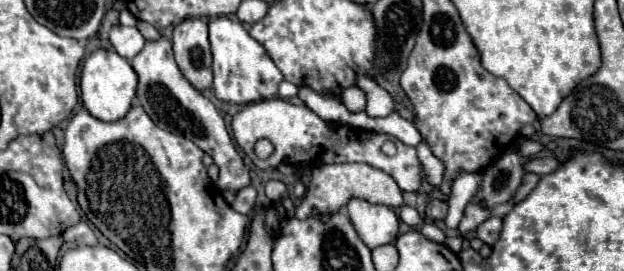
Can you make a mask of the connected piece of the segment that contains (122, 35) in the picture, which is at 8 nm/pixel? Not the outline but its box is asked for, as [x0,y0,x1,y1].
[110,24,144,60]

